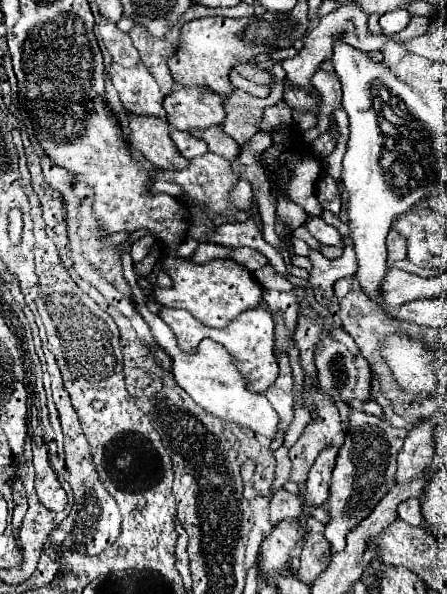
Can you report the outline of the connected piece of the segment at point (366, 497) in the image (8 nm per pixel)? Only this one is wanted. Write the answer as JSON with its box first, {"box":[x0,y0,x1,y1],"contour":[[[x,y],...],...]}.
{"box":[324,410,408,552],"contour":[[[352,410],[348,436],[340,448],[336,468],[332,472],[330,484],[330,500],[328,500],[328,514],[330,522],[324,530],[326,540],[332,544],[332,552],[340,552],[346,548],[346,536],[354,530],[374,506],[382,500],[382,496],[394,486],[394,468],[396,468],[396,454],[402,448],[408,430],[394,428],[390,422],[380,420],[376,416],[360,416],[360,412]]]}

